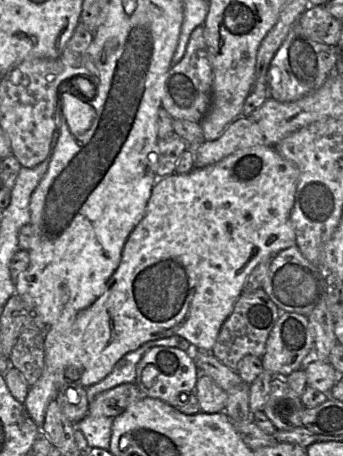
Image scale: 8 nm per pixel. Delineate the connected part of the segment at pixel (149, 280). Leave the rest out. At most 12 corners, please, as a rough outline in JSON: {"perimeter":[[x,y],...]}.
{"perimeter":[[275,147],[154,184],[104,293],[45,330],[25,409],[180,336],[212,352],[296,245]]}

